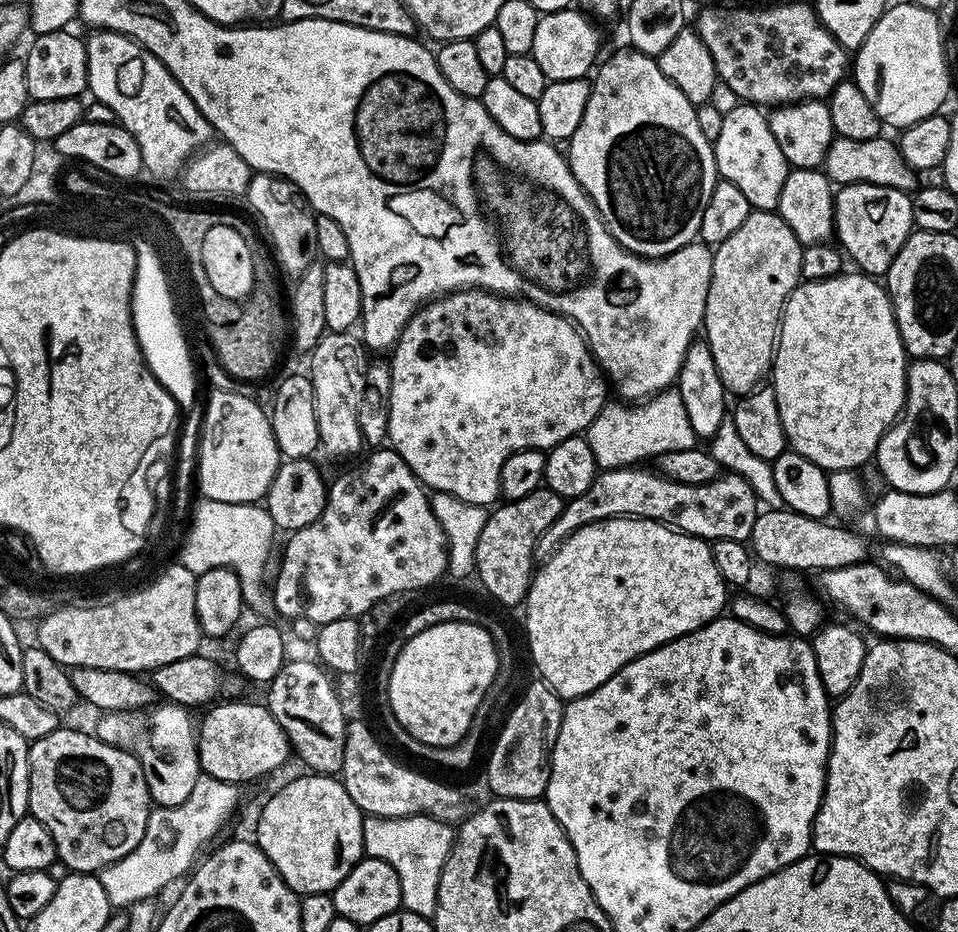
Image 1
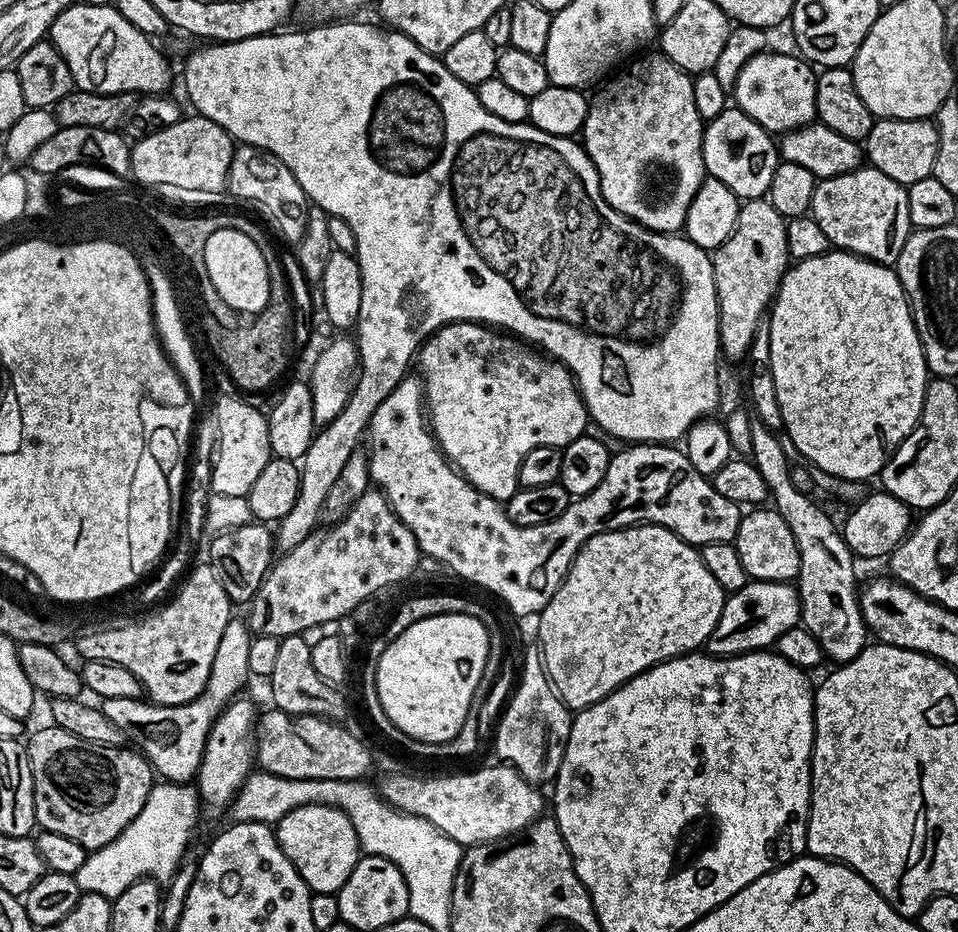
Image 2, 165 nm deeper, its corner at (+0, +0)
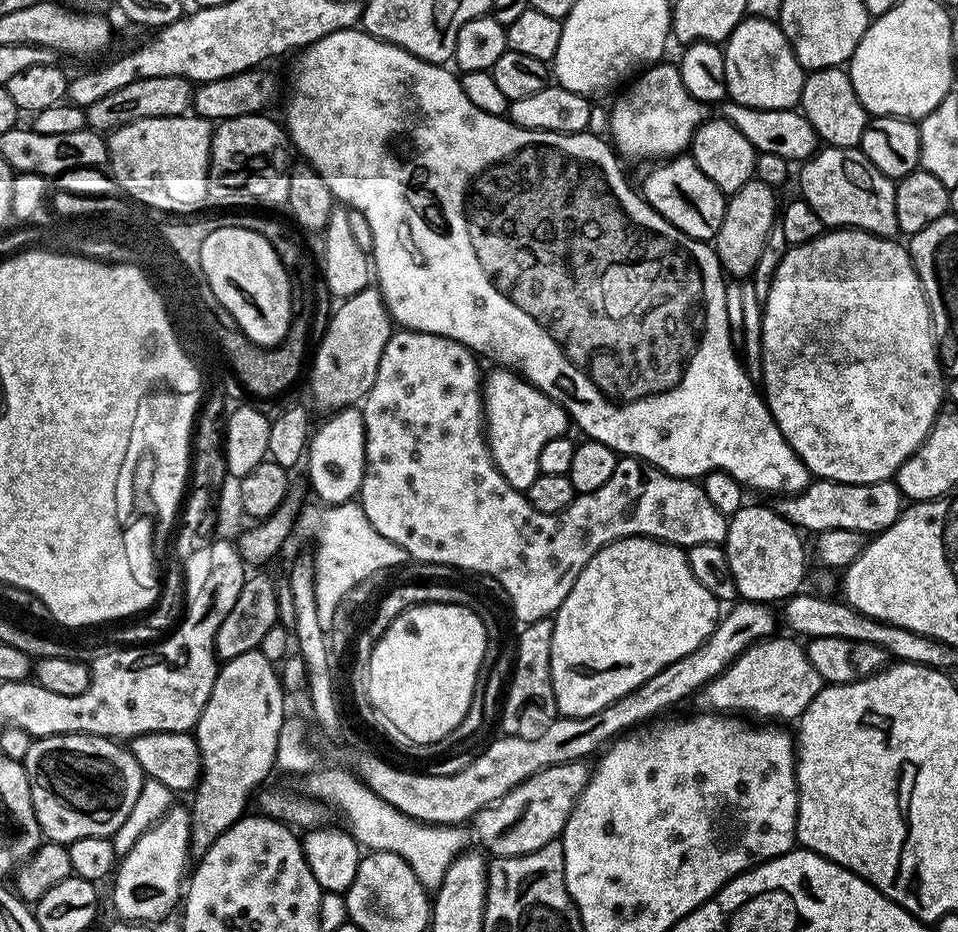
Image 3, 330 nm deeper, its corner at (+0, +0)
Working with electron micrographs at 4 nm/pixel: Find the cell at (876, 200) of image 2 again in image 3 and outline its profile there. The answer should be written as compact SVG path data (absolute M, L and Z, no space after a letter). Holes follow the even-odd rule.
M821 147L816 155L803 161L801 168L804 169L800 172L799 195L829 229L856 228L889 238L900 232L898 214L894 210L896 185L873 166L859 147Z

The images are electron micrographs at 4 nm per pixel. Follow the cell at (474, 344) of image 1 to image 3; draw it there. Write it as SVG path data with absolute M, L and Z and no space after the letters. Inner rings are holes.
M503 366L493 369L482 380L488 452L502 478L506 478L514 490L527 493L534 478L541 473L538 454L542 454L542 446L569 431L570 417L561 404L542 394L542 390L525 380L519 372Z

